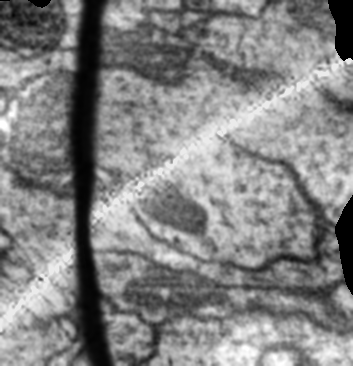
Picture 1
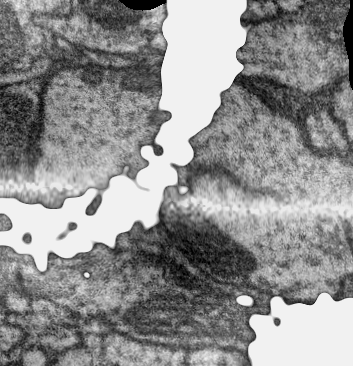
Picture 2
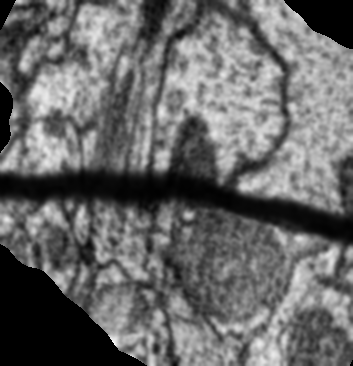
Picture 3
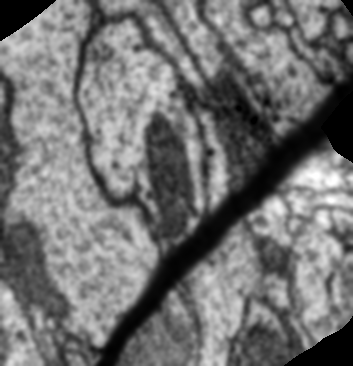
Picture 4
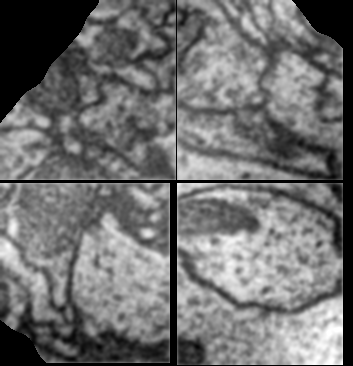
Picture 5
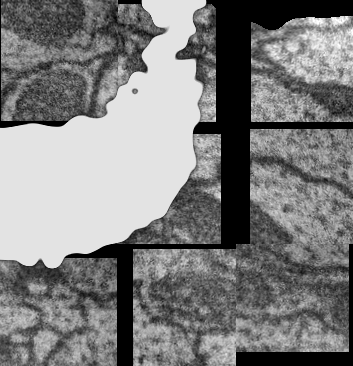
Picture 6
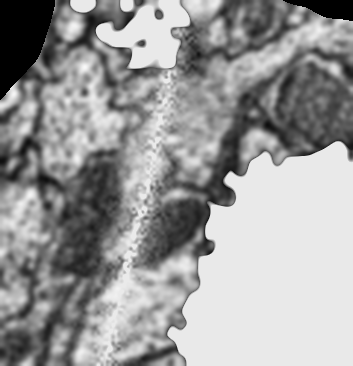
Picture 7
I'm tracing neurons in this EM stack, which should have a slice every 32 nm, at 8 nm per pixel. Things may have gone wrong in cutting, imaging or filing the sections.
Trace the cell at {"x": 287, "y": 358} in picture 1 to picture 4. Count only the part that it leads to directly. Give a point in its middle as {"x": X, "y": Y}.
{"x": 262, "y": 15}

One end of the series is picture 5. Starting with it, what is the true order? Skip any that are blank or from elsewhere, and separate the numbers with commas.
5, 3, 1, 4, 7, 6, 2

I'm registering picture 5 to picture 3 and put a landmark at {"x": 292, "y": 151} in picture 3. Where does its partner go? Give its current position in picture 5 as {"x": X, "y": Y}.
{"x": 212, "y": 301}

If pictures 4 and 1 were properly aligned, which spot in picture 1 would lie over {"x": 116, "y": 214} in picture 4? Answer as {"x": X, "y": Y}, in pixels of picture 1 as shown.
{"x": 147, "y": 156}

